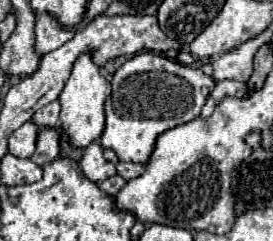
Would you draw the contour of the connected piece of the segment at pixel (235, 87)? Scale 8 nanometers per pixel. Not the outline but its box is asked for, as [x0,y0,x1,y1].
[210,80,248,104]

